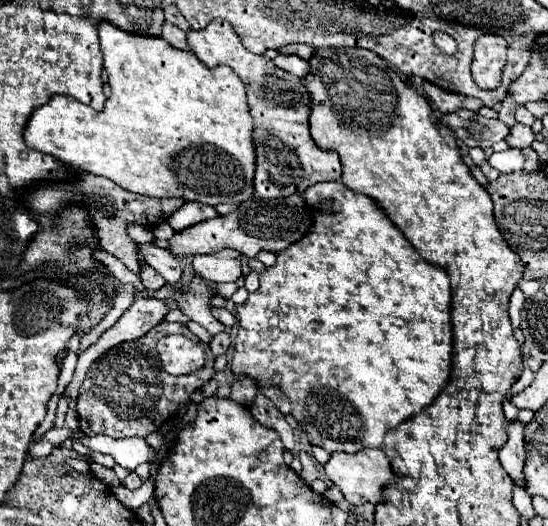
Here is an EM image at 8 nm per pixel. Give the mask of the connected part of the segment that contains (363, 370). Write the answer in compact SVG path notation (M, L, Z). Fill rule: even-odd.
M317 182L303 192L303 200L313 206L313 228L311 232L291 248L277 254L277 264L267 268L261 274L261 286L257 292L237 306L239 330L235 336L235 354L233 354L233 374L235 378L251 376L259 386L279 386L281 392L293 404L293 416L303 426L309 442L313 446L333 452L359 452L361 448L381 448L387 430L397 428L397 424L421 414L437 394L447 386L451 378L453 362L453 326L451 326L451 286L449 276L419 256L419 252L405 240L405 236L383 216L377 204L359 192L349 190L341 182Z

